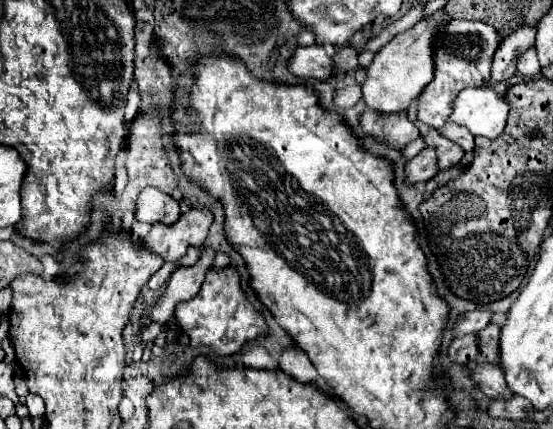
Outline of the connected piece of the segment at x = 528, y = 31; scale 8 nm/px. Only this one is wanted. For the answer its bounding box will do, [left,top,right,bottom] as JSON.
[487,25,537,85]

